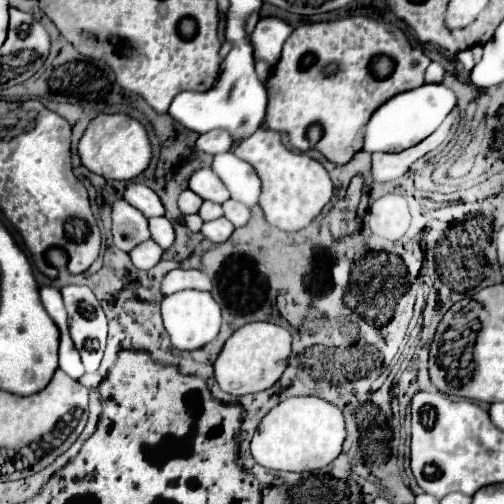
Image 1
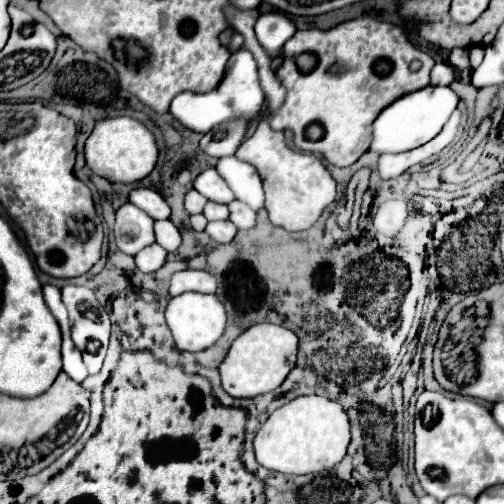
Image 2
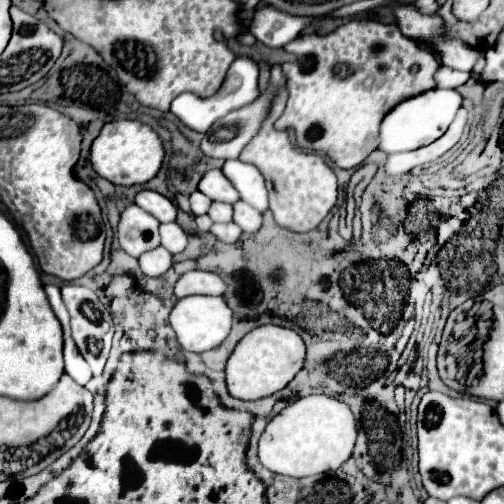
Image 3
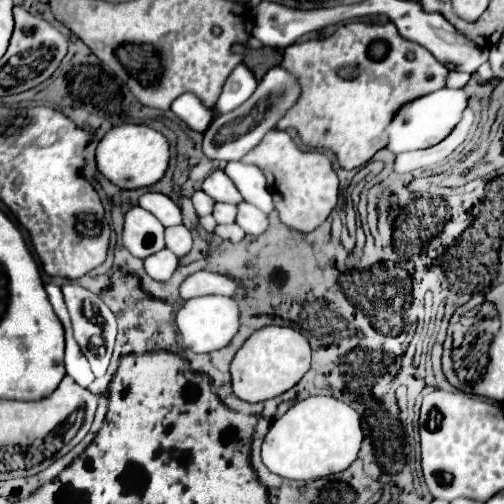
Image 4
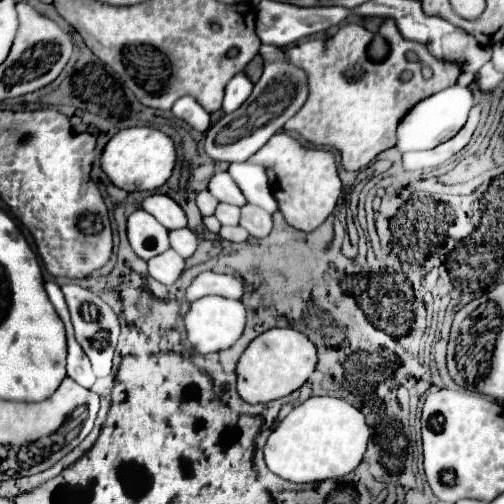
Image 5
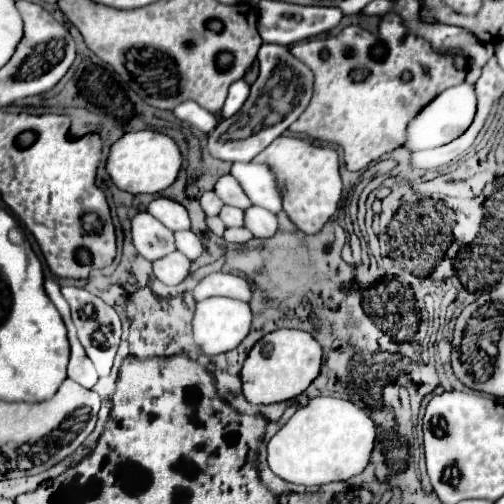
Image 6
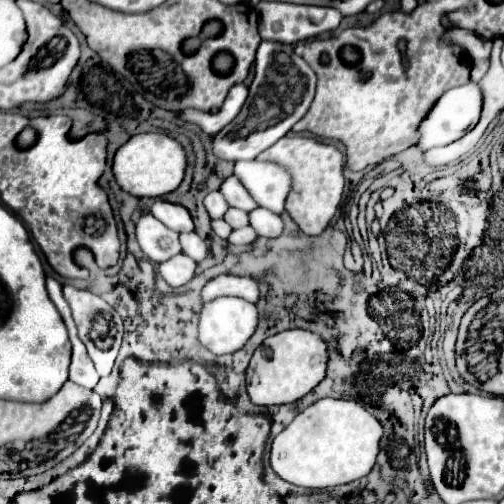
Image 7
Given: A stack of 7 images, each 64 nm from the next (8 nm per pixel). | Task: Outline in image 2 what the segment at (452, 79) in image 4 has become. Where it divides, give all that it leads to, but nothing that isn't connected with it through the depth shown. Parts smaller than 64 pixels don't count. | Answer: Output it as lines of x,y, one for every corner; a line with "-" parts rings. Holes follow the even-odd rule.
436,64
432,68
432,86
450,86
452,82
460,80
461,77
465,76
465,73
458,73
452,66
448,64

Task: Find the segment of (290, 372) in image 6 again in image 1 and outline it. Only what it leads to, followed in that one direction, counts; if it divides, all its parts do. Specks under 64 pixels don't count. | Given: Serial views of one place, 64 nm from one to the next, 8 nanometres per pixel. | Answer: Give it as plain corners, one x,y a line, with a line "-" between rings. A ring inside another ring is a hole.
250,322
238,328
224,344
218,360
214,362
214,374
220,388
232,396
256,394
272,388
288,366
292,354
292,334
270,322

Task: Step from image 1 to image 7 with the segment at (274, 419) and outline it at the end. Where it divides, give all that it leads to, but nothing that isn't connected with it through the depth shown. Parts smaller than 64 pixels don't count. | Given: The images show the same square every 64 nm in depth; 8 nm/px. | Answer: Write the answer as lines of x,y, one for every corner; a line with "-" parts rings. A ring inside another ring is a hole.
322,398
300,412
272,442
270,464
274,472
302,488
334,488
370,474
384,436
382,424
354,400

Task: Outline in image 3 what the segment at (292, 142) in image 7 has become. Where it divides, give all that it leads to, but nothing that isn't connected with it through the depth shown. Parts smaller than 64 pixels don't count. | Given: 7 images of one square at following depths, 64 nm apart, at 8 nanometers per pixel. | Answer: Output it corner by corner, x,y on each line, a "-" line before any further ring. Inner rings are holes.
280,96
274,102
270,118
264,122
258,136
244,148
240,160
254,164
264,174
268,184
268,194
270,194
270,210
276,222
292,232
310,232
326,218
326,214
336,204
338,182
332,168
324,162
322,156
296,150
290,144
286,132
278,132
272,128
272,120
280,116
284,104
286,104
286,96

